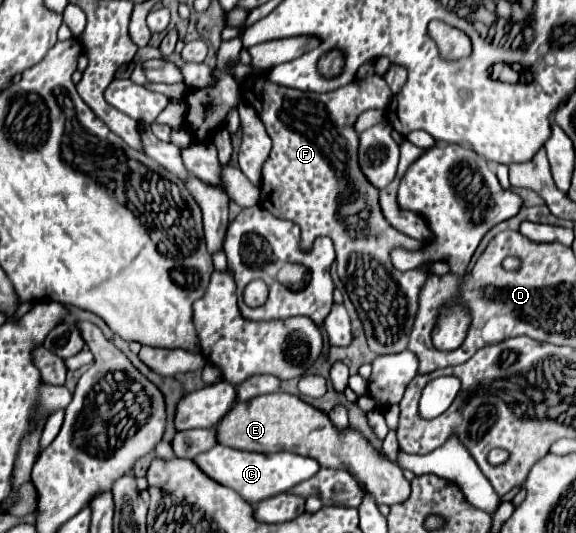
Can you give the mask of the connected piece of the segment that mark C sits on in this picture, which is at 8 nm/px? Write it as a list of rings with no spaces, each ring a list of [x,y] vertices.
[[[216,445],[216,449],[210,449],[208,453],[200,453],[200,457],[194,459],[200,469],[212,477],[214,481],[232,487],[238,495],[242,495],[246,501],[250,501],[250,505],[256,505],[262,499],[268,499],[272,495],[290,491],[292,487],[296,487],[298,483],[314,477],[320,469],[320,465],[314,459],[296,455],[296,453],[288,453],[288,451],[280,451],[280,453],[250,453],[250,451],[240,451],[240,449],[232,449],[226,445]]]

